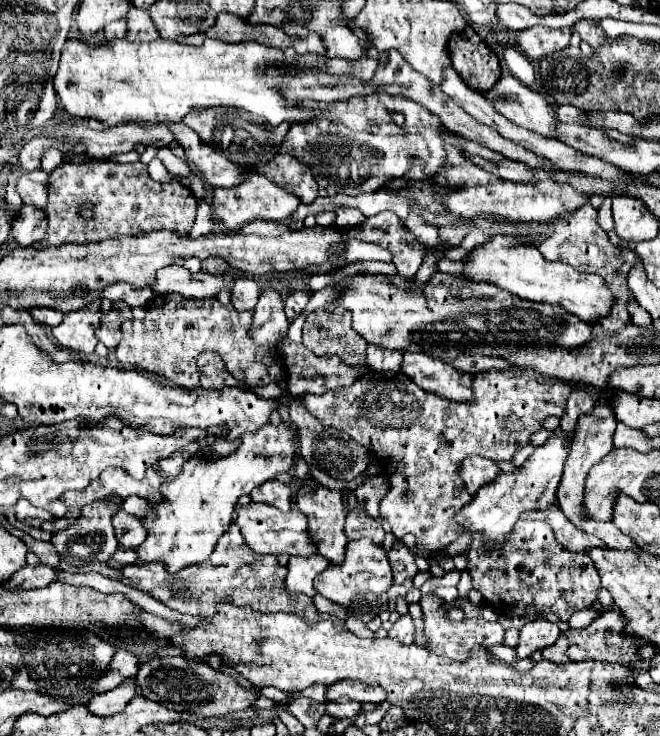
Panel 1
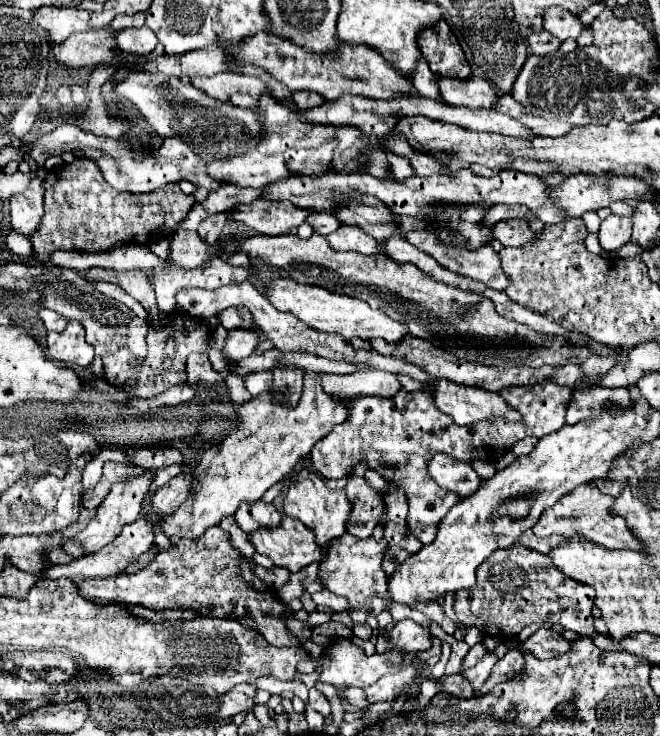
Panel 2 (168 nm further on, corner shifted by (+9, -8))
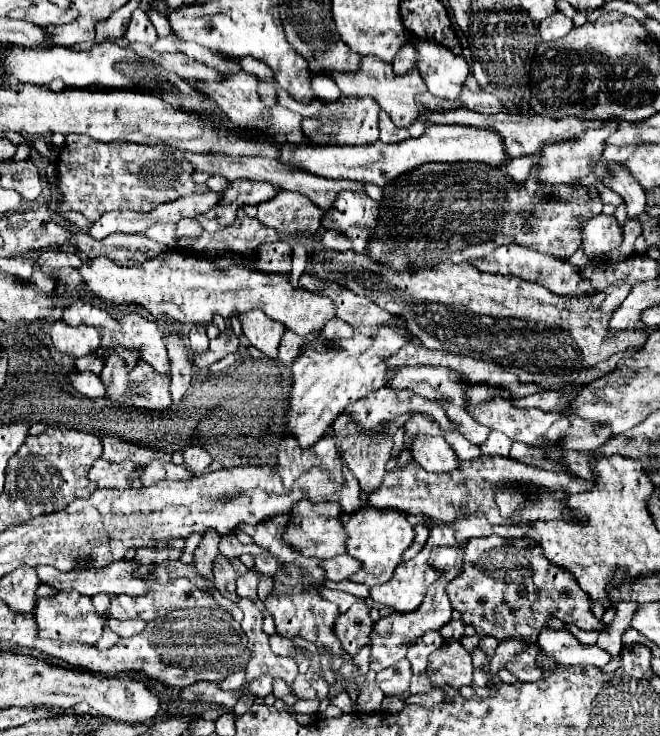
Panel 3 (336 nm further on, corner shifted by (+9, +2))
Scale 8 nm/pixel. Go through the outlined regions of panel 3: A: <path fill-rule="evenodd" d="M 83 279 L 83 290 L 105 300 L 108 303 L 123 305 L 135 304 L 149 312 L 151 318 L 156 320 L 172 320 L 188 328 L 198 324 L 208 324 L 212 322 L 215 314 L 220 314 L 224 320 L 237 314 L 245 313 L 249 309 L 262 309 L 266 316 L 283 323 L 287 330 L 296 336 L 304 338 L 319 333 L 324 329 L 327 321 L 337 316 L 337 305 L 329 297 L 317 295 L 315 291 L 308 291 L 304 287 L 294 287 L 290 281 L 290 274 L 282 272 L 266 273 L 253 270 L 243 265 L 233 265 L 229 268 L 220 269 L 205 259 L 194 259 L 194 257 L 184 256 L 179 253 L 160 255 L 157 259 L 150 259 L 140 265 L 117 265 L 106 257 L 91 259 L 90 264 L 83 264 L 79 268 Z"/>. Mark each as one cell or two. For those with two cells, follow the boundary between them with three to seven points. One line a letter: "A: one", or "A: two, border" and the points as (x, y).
A: one

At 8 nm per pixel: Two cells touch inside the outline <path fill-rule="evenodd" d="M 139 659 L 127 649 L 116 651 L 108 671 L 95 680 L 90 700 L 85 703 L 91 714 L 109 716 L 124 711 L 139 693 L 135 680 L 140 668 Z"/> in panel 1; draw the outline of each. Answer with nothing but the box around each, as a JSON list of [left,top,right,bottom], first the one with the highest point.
[[92,649,140,693],[85,678,139,716]]

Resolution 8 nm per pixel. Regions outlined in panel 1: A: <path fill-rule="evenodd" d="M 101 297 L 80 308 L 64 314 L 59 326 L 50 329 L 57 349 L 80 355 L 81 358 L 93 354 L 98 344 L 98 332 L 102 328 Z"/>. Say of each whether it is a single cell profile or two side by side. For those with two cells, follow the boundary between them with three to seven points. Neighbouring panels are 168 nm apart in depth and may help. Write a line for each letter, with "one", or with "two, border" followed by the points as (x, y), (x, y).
A: one

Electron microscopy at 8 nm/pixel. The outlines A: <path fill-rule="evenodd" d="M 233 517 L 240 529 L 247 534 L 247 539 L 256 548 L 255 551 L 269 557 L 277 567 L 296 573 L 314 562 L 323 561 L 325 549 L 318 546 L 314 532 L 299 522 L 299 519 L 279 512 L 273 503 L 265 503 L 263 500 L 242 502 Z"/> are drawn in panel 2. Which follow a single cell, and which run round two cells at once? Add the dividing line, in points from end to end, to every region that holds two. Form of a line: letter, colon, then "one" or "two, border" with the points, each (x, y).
A: two, border (283, 514), (281, 521), (276, 526), (259, 527), (247, 534)

